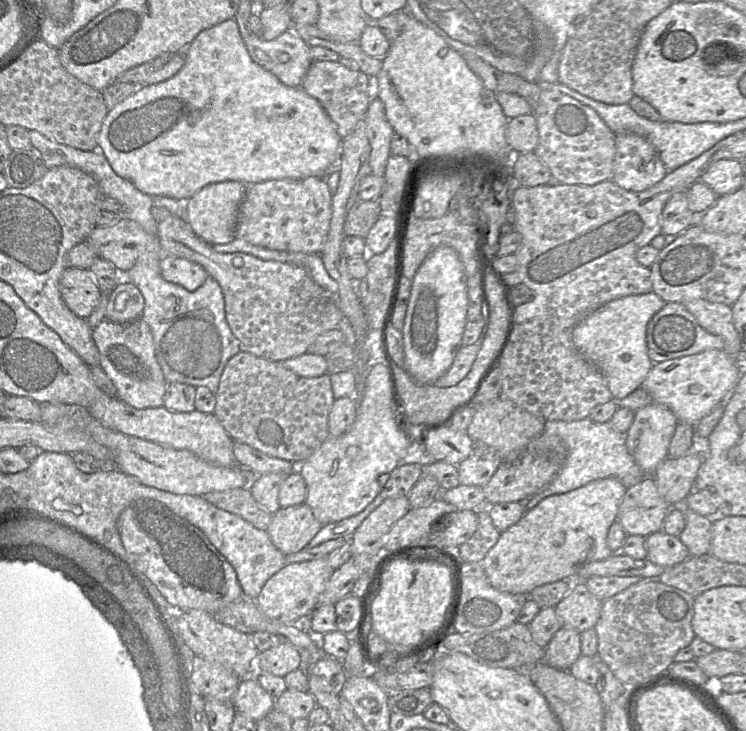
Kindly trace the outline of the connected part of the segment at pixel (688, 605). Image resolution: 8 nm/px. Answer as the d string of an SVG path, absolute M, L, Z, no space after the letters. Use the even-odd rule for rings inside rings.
M659 581L638 582L606 599L594 626L598 636L597 655L626 687L668 669L677 652L689 646L696 637L692 629L694 599L692 595Z

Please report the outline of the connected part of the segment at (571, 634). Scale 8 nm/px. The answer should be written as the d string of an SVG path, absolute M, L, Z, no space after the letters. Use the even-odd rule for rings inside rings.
M563 626L545 648L544 662L553 668L568 670L581 656L580 633Z

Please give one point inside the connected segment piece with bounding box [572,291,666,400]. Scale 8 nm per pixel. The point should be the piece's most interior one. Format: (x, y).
(613, 338)

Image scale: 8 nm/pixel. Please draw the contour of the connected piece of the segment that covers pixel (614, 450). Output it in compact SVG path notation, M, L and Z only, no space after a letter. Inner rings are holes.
M588 417L575 421L546 421L544 432L558 435L565 441L567 456L549 485L528 499L526 511L534 508L546 497L567 493L597 479L613 477L628 489L646 477L627 450L626 433L612 429L610 422L597 423Z

